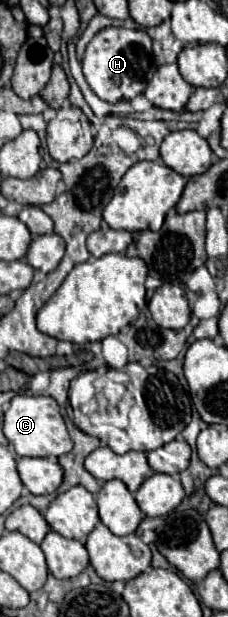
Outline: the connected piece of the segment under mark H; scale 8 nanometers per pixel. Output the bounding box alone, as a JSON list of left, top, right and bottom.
[81,28,153,104]

